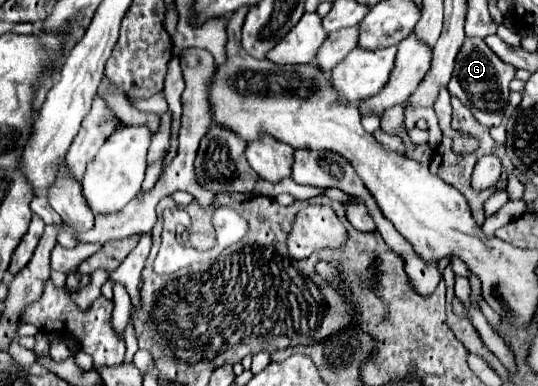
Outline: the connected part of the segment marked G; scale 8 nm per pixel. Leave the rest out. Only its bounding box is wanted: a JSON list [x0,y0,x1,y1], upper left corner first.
[448,38,516,128]

